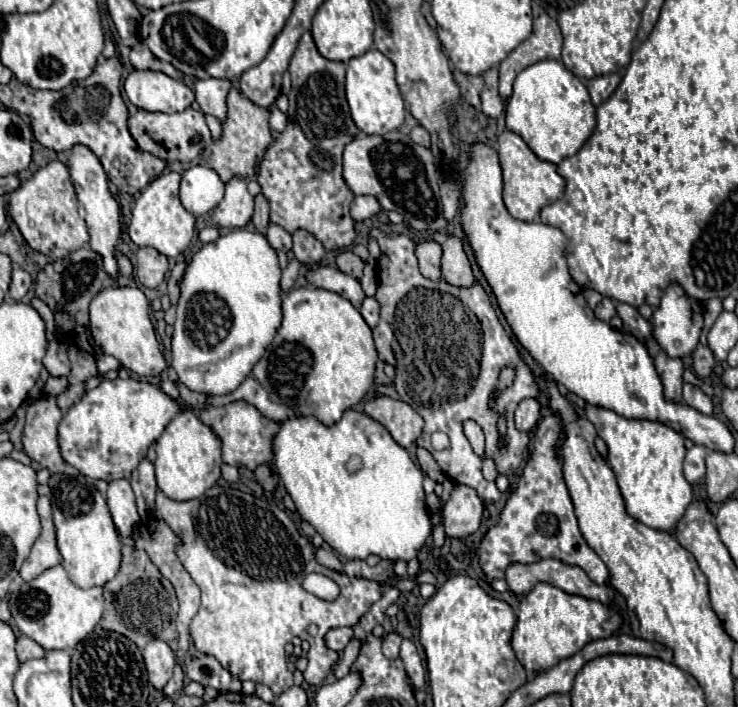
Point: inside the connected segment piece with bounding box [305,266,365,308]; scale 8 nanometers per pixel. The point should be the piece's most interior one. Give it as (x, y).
(329, 278)

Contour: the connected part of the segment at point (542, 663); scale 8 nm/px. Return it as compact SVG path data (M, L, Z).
M537 584L519 606L519 620L511 646L529 674L537 674L555 666L559 660L573 656L587 642L611 636L621 626L617 606L605 606L599 600L573 596L551 584Z

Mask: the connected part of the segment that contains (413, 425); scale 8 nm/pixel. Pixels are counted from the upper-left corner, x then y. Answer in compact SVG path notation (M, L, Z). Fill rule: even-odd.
M389 396L369 400L365 404L365 414L383 424L391 432L393 440L403 448L415 444L423 430L421 416L417 416L417 412L413 412L413 408L403 400L393 400Z

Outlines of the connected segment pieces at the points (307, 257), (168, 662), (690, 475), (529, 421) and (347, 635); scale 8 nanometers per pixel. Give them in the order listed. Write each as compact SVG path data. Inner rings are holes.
M295 230L291 236L293 236L293 252L299 262L315 264L325 256L323 244L307 230Z
M151 640L143 648L143 658L149 672L149 682L157 690L163 690L169 678L173 676L173 668L175 668L175 654L171 646L163 640Z
M693 446L685 454L685 464L683 464L683 474L689 484L695 484L703 480L705 476L705 456L707 448L705 446Z
M535 398L521 400L515 410L515 426L521 432L529 432L539 420L539 402Z
M343 626L343 628L331 628L327 634L325 634L325 644L327 648L335 650L335 652L343 652L343 648L347 646L347 642L353 638L353 630L349 626Z

